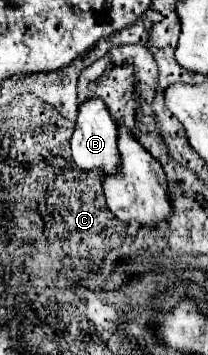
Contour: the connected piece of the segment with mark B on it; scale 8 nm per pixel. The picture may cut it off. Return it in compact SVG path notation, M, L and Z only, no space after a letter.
M90 97L78 105L76 129L70 143L72 143L72 159L80 169L86 171L98 169L100 173L106 175L116 171L116 167L120 167L120 159L116 151L116 123L112 121L106 103L100 97Z

